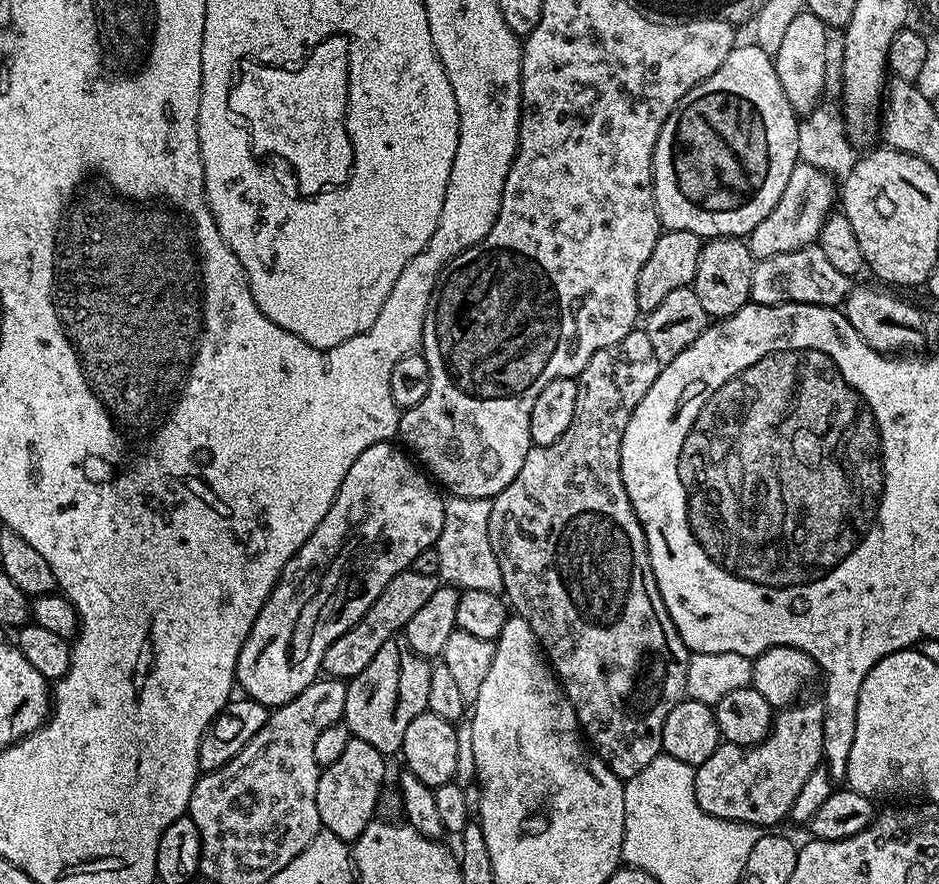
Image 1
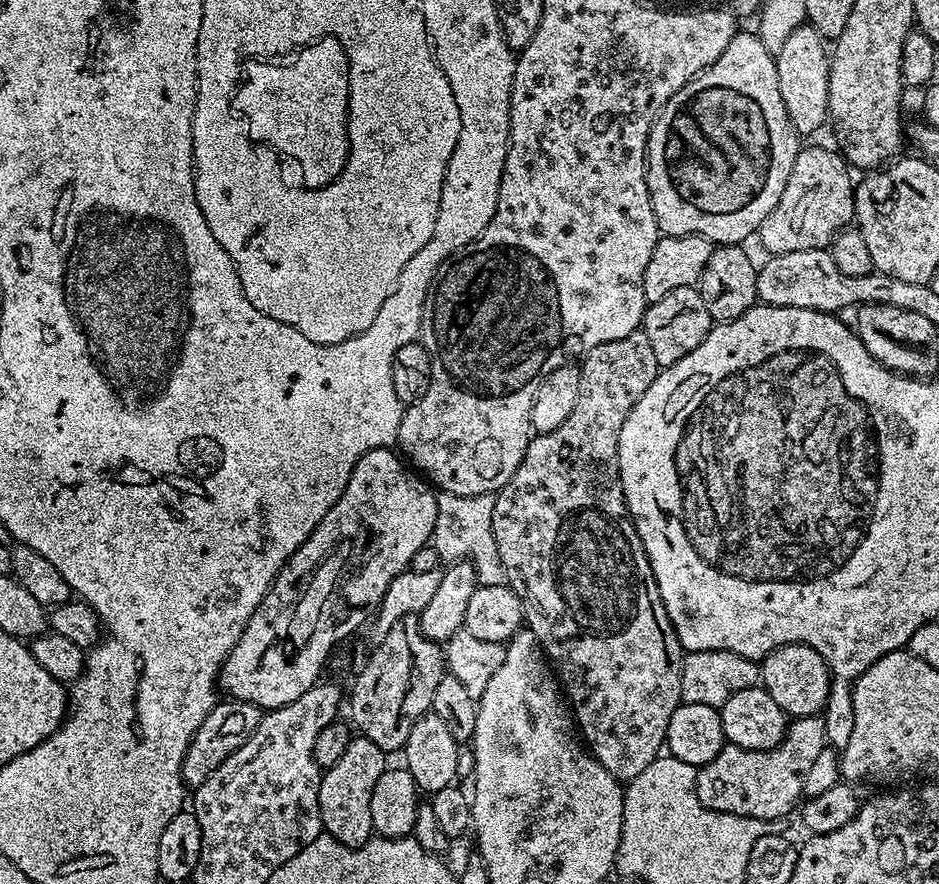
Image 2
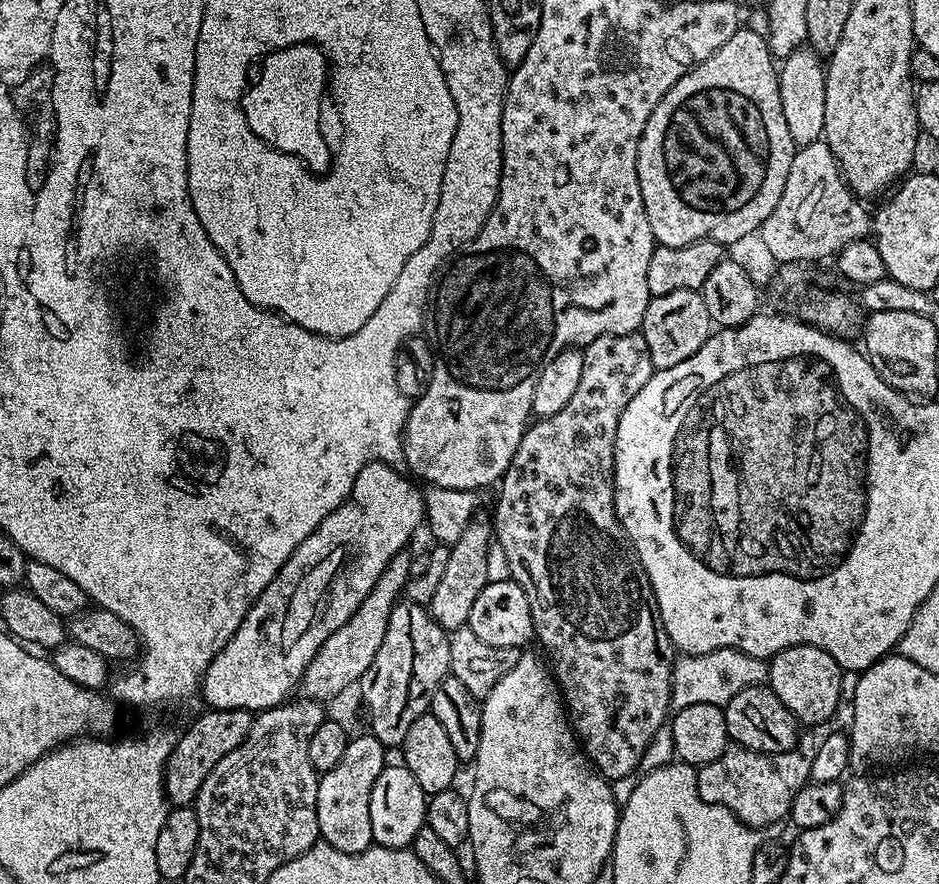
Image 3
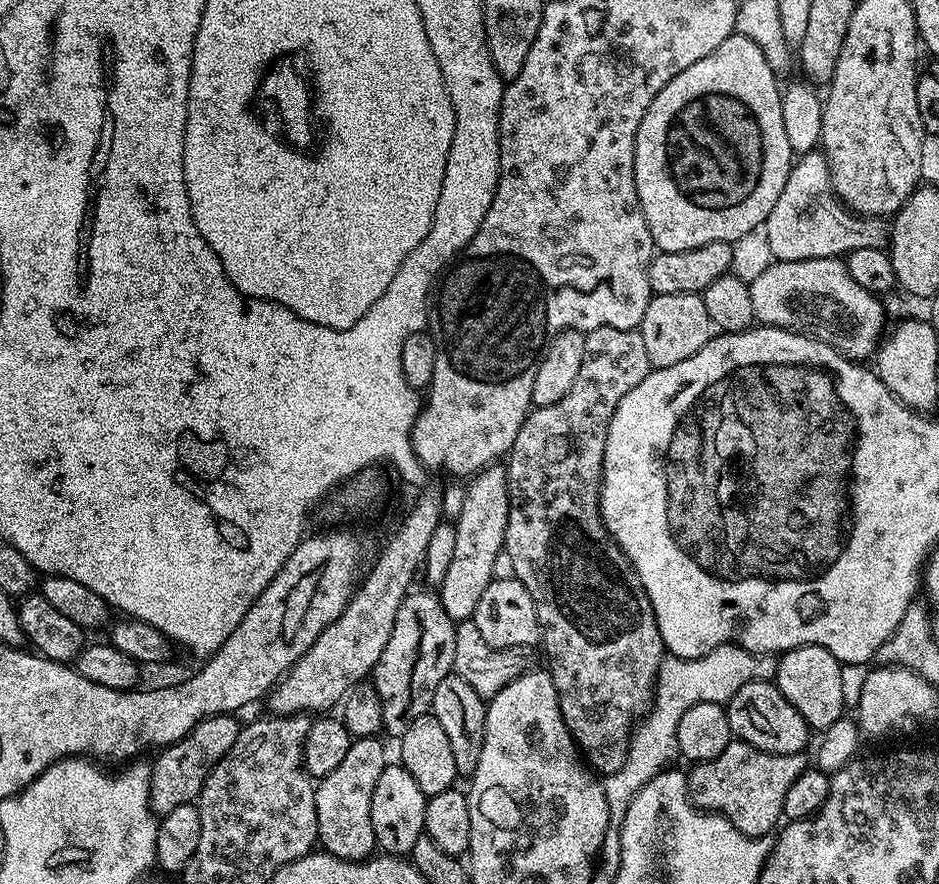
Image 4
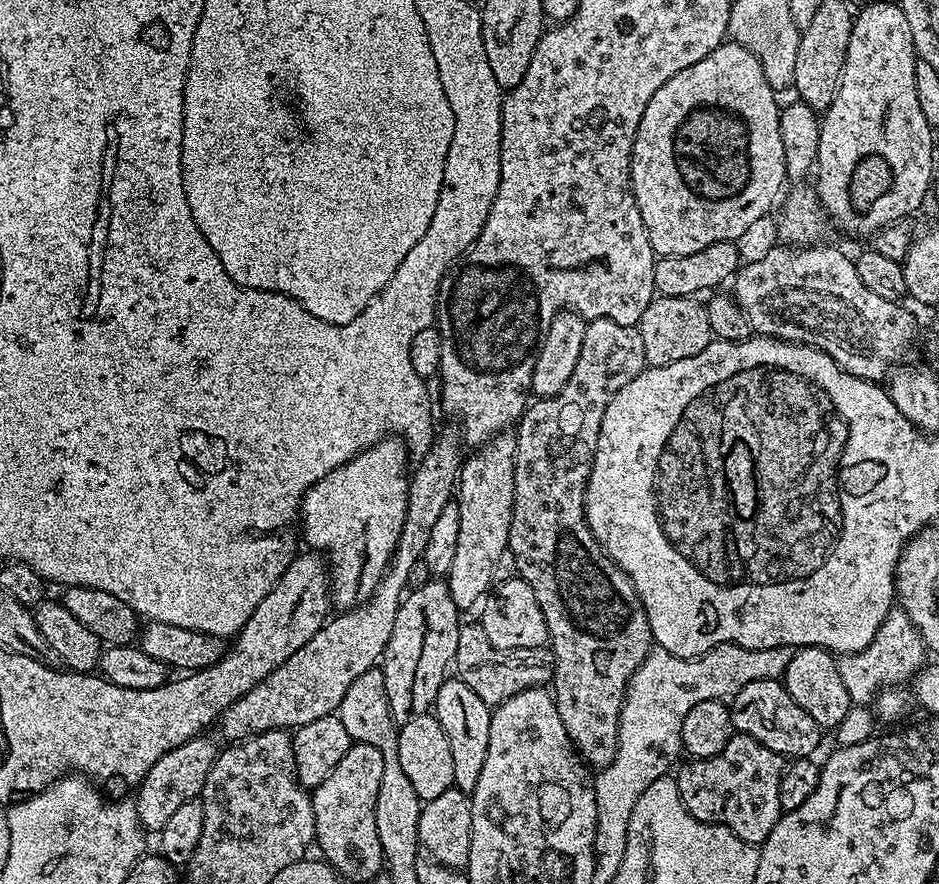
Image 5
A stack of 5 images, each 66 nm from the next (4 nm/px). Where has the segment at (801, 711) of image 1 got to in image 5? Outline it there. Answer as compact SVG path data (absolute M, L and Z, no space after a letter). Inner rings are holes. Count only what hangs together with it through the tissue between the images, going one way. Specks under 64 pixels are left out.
M733 734L728 745L717 756L692 758L687 762L689 764L679 765L680 773L678 768L674 779L678 786L678 794L692 817L707 824L721 824L722 827L731 830L735 836L745 840L747 844L757 846L763 844L782 815L778 802L778 786L780 776L786 767L785 757L779 756L777 752L758 743L754 738Z

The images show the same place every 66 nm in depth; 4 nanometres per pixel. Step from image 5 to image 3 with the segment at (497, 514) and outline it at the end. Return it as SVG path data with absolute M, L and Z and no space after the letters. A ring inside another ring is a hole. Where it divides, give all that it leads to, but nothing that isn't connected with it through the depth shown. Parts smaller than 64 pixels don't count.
M476 518L462 532L458 541L451 545L446 562L445 573L432 595L428 605L429 612L439 622L445 631L451 632L467 623L471 607L488 584L487 552L494 540L494 528L481 518Z

